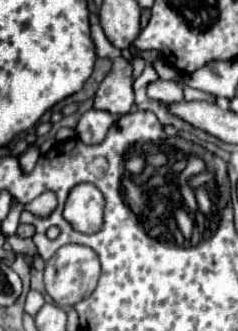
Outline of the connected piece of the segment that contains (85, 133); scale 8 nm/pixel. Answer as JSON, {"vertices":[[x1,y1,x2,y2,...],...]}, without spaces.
{"vertices":[[87,111,81,115,79,125,77,125,77,137,85,143,85,145,97,145,107,137,109,127,113,125,113,115,107,111]]}

